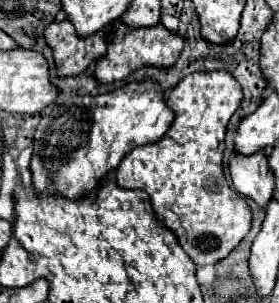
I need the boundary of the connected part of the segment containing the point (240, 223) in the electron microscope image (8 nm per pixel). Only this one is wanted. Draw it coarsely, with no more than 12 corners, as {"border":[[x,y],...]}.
{"border":[[229,72],[167,96],[175,120],[137,146],[117,186],[145,190],[195,266],[251,228],[223,176],[243,98]]}

